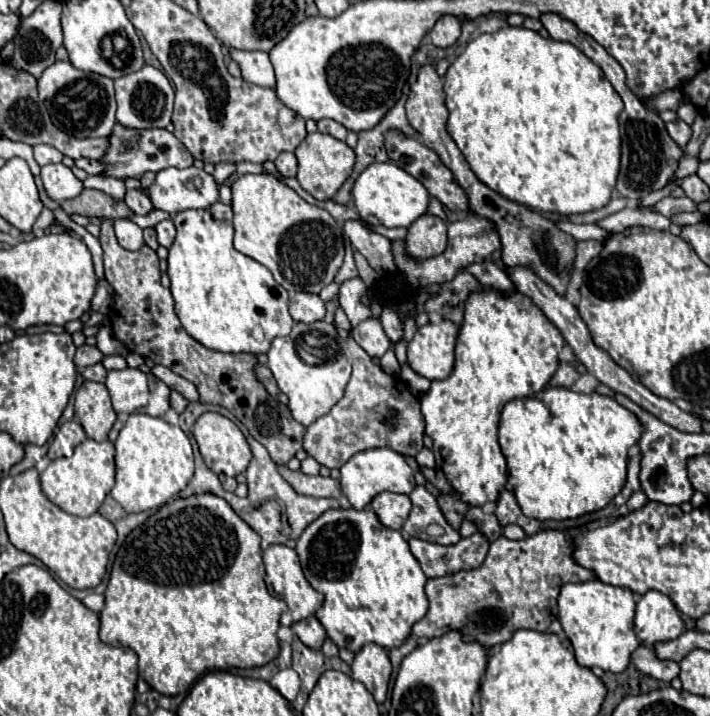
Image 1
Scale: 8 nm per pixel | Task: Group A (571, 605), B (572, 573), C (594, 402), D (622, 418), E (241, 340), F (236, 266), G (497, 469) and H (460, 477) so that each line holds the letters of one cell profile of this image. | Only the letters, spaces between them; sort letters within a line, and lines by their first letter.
A
B
C D
E F
G H

